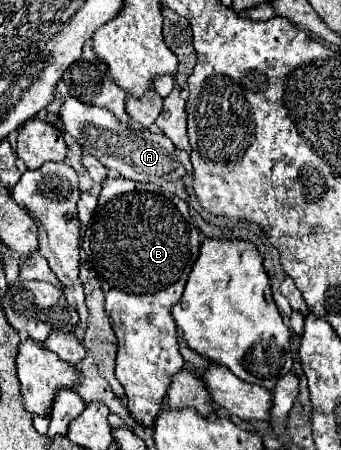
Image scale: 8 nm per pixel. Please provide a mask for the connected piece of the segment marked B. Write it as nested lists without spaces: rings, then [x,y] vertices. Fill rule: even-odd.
[[[106,178],[102,182],[102,192],[98,196],[98,208],[82,236],[82,250],[90,262],[96,278],[106,294],[106,312],[110,324],[118,336],[118,356],[116,356],[116,378],[124,386],[128,398],[128,410],[132,418],[150,428],[164,404],[164,396],[170,388],[172,376],[184,368],[184,358],[178,352],[176,324],[172,318],[172,308],[182,298],[192,264],[200,250],[200,232],[188,212],[188,204],[174,194],[162,192],[156,184],[140,184],[126,178]]]

